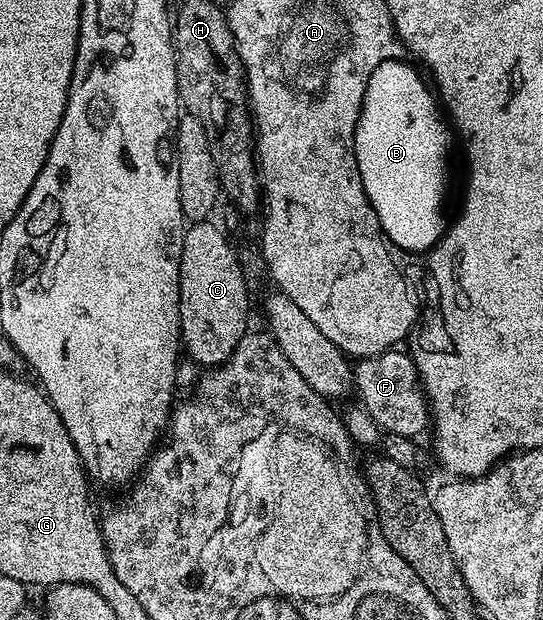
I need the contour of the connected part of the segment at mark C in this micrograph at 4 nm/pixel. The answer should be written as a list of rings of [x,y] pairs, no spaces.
[[[212,221],[193,222],[184,233],[180,262],[180,342],[187,358],[204,369],[227,363],[249,330],[248,302],[234,247]]]

